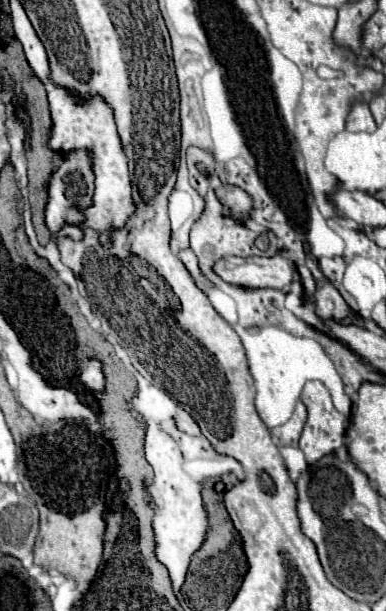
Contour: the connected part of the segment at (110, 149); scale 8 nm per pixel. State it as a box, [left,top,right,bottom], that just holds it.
[45,81,137,247]

